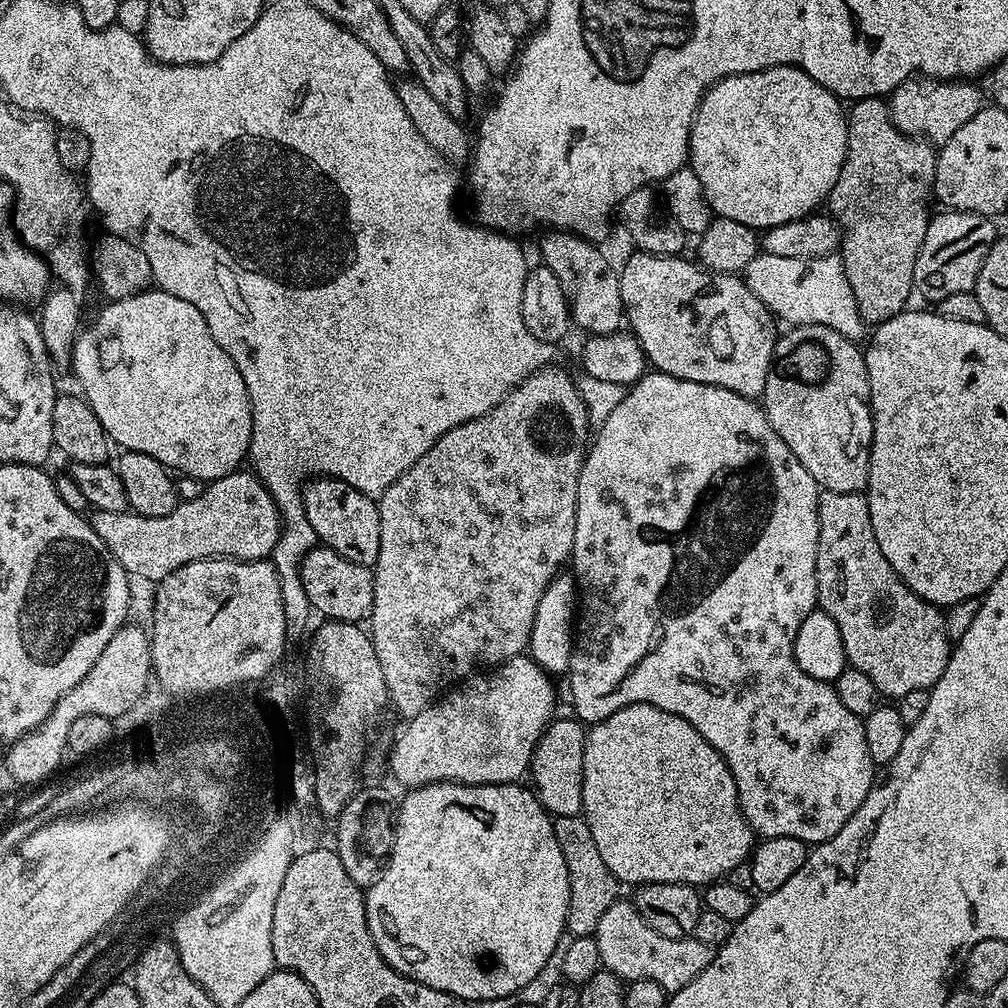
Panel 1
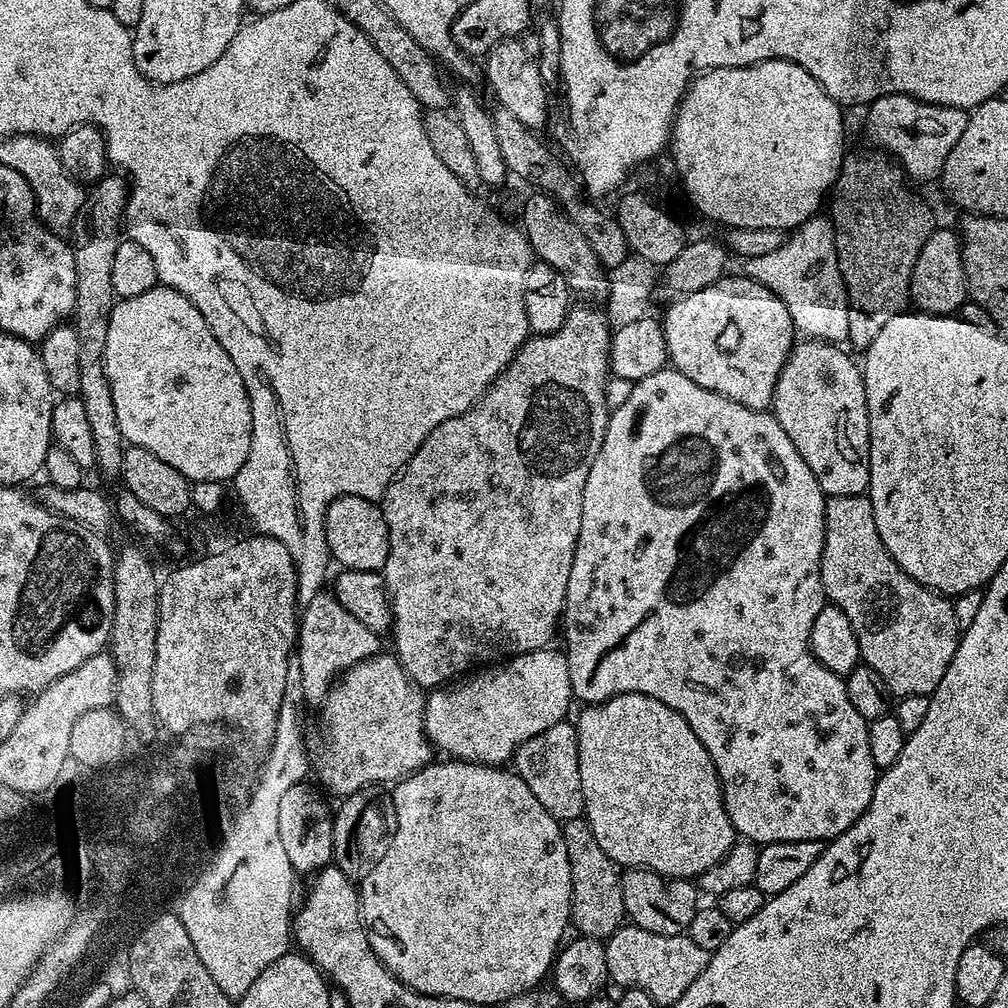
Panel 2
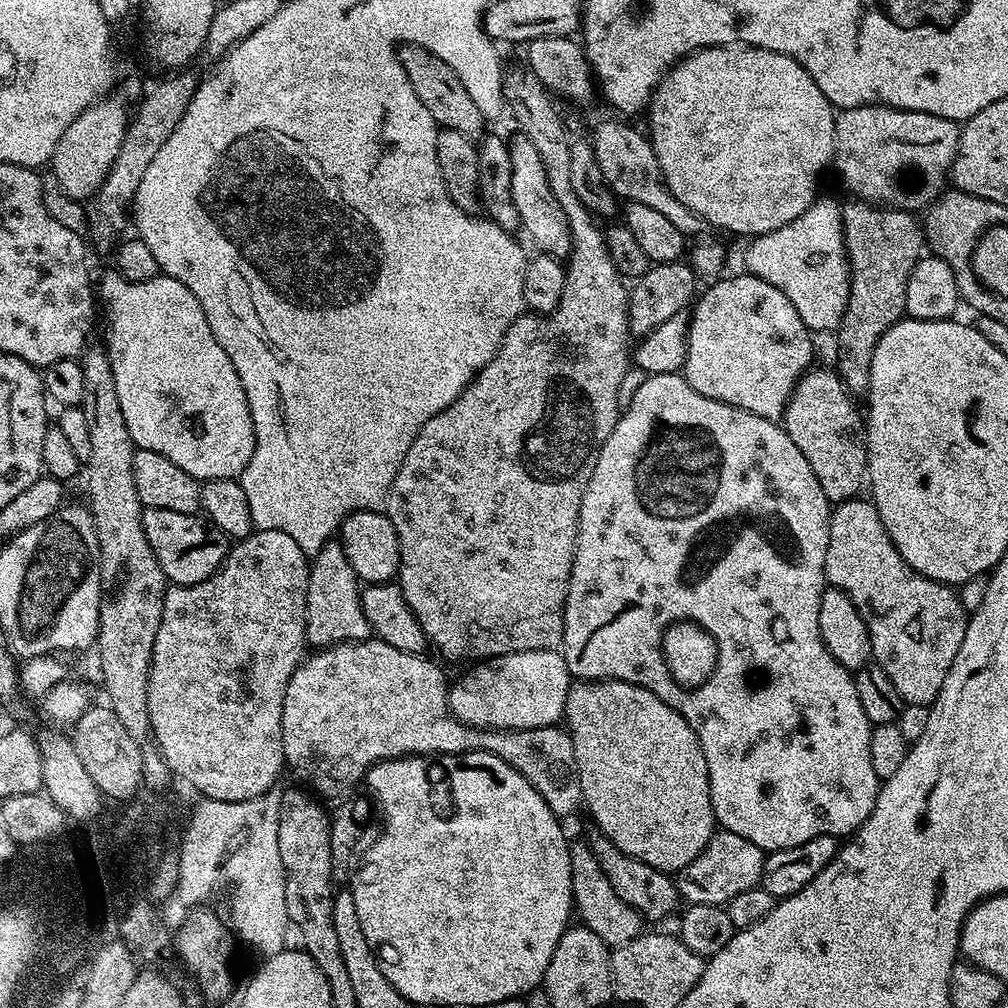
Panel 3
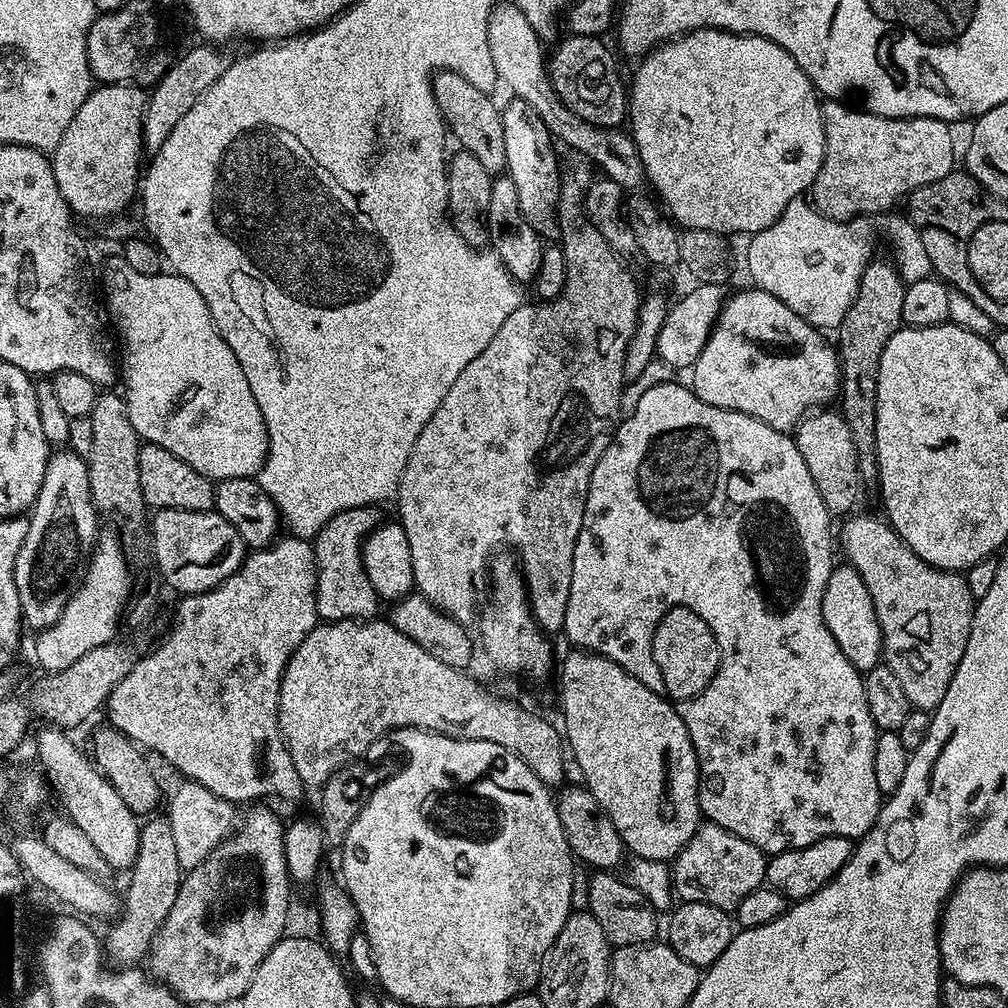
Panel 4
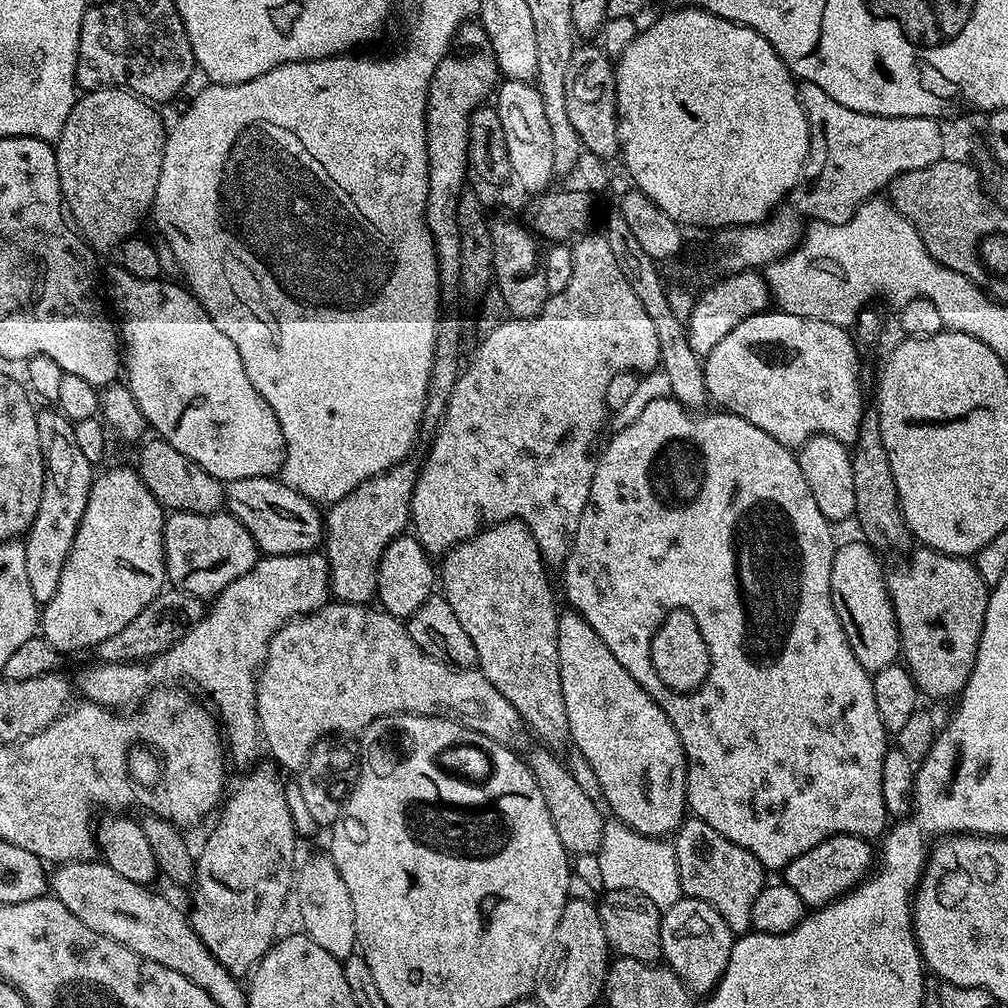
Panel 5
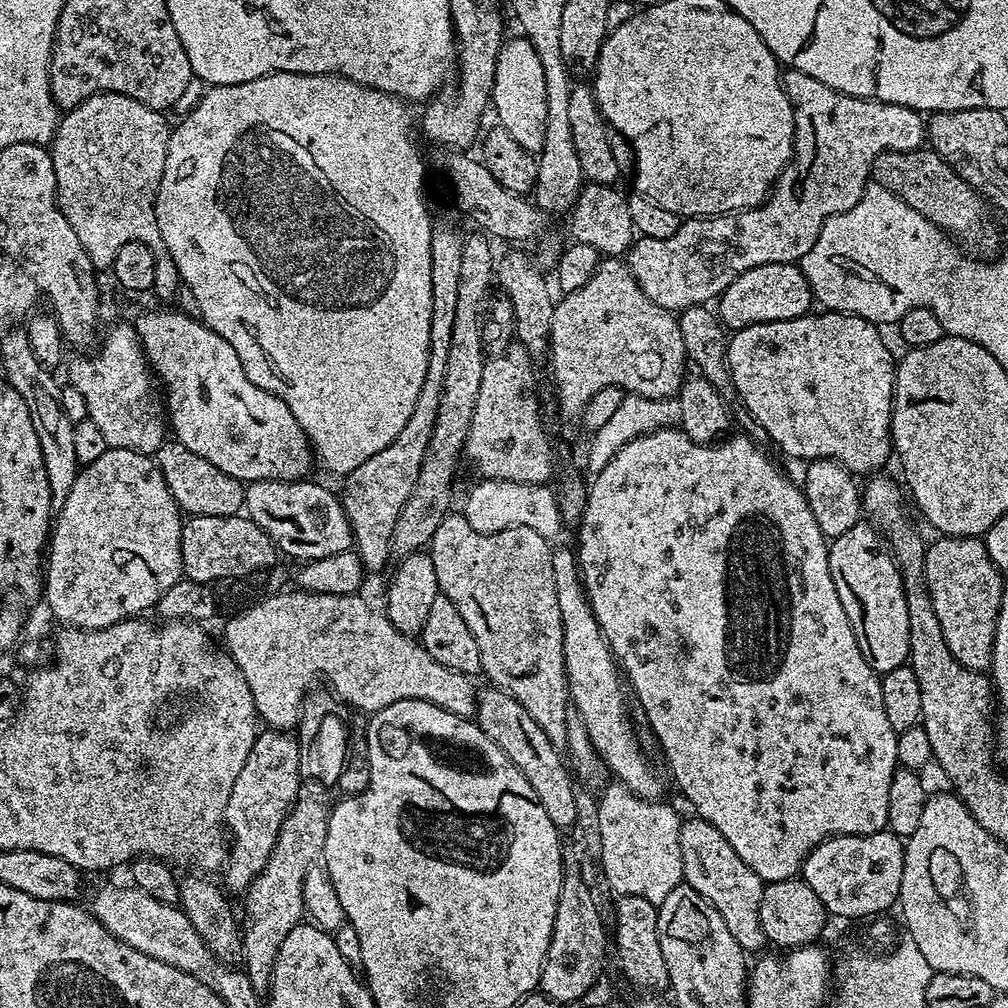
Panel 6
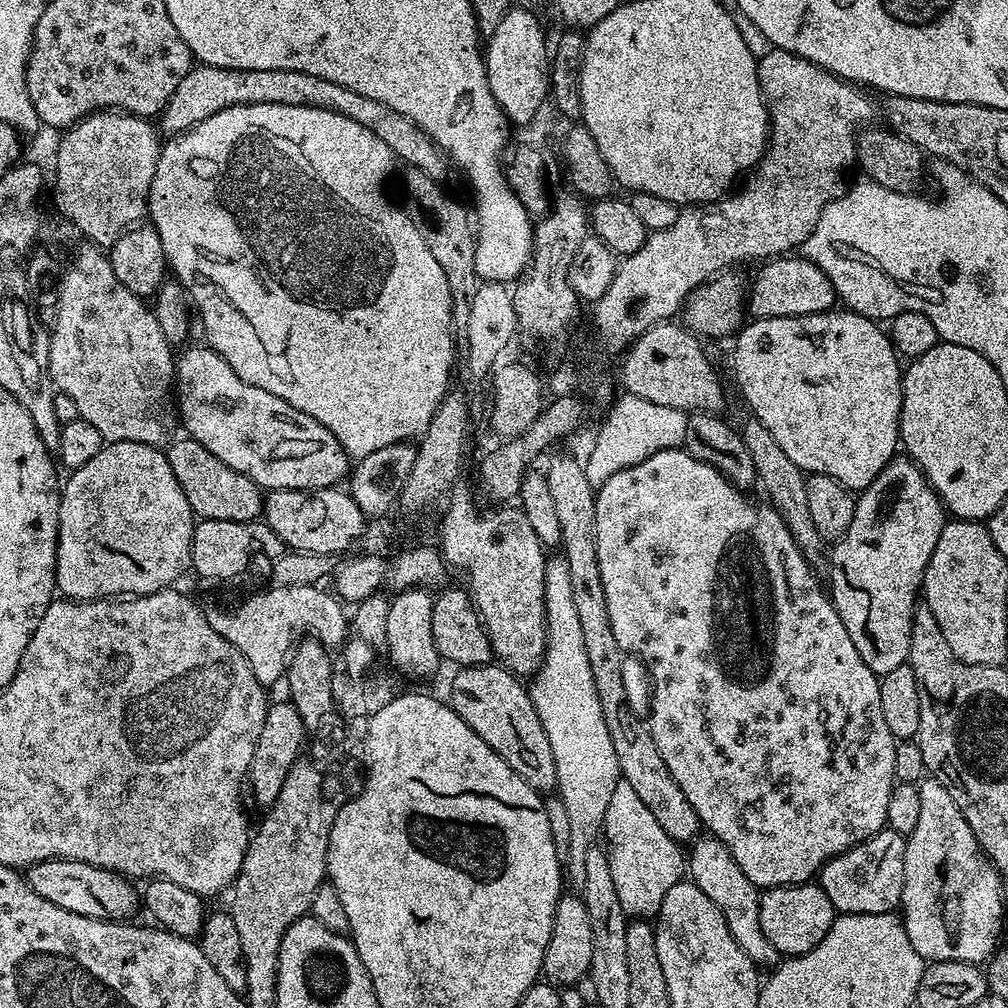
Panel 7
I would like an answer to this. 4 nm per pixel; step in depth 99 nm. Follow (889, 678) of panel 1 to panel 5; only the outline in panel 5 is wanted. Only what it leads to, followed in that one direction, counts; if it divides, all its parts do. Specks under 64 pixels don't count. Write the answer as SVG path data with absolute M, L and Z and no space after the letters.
M923 546L908 558L905 568L896 568L886 576L896 624L900 627L903 663L925 697L959 697L974 670L990 586L982 582L982 574L978 574L971 559L947 556Z

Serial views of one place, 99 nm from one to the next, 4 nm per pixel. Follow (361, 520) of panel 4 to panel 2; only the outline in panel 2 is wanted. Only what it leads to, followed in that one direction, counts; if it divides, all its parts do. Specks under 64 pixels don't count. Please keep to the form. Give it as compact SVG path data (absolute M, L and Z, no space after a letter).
M321 590L317 596L310 598L298 616L294 649L295 663L300 663L299 691L305 701L309 705L323 705L332 685L343 676L347 668L353 668L358 662L381 651L380 640L381 637L363 622L358 622L358 618L354 618L354 614L350 614L331 591Z

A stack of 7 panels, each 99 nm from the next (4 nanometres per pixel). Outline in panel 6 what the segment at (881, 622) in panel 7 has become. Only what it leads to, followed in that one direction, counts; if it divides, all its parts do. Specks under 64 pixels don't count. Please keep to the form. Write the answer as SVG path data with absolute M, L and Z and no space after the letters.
M855 524L846 530L846 534L835 537L829 543L828 561L830 574L834 578L834 590L838 590L842 610L846 610L846 618L850 618L862 658L866 658L877 674L883 674L905 667L910 642L910 618L900 571L891 552L872 552L876 540L878 544L878 533L871 524Z

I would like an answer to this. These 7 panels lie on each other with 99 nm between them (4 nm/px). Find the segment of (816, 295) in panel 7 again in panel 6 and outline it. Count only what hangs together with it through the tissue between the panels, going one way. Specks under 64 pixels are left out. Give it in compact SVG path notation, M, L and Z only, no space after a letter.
M799 263L767 264L754 266L754 270L746 270L746 274L734 278L734 282L726 286L726 290L718 297L719 304L719 321L728 330L749 328L766 322L793 320L809 315L814 308L812 291Z

